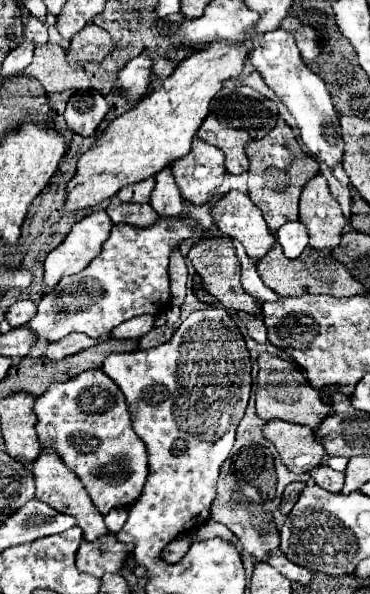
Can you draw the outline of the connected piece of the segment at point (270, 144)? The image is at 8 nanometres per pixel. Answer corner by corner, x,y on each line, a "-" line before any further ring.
280,118
276,128
270,130
262,140
254,140
246,146
246,154
250,160
250,178
248,178
248,194
252,202
262,210
262,216
272,232
276,232
282,224
298,220
298,200
304,184
318,174
320,164
304,154
300,148
292,128

